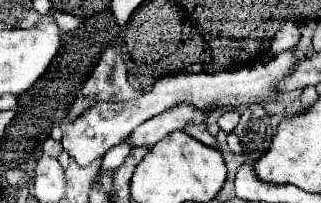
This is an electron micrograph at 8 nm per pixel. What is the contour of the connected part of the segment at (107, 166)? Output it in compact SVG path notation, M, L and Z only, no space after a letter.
M122 142L120 146L108 150L108 154L102 158L102 168L100 172L114 172L116 168L120 168L120 164L126 160L126 156L130 154L132 146L128 142Z

